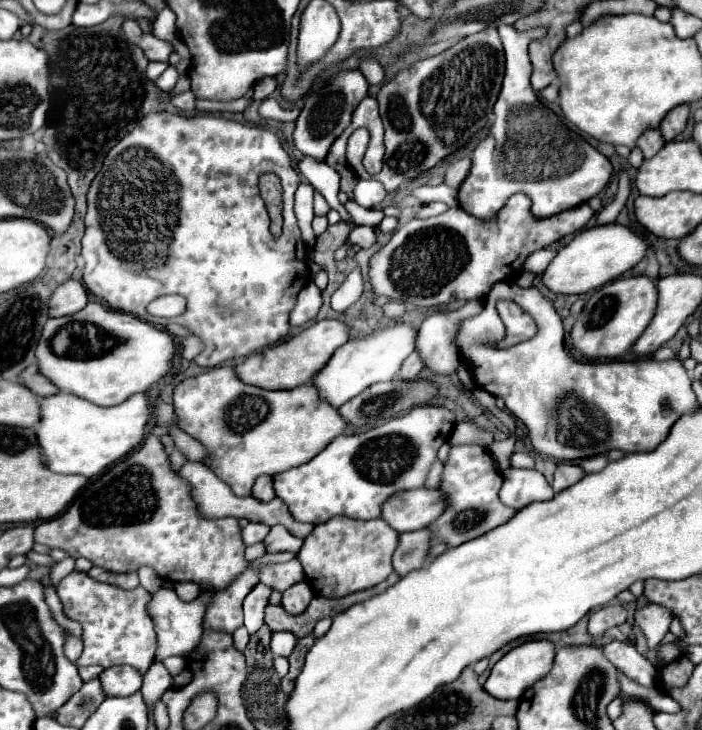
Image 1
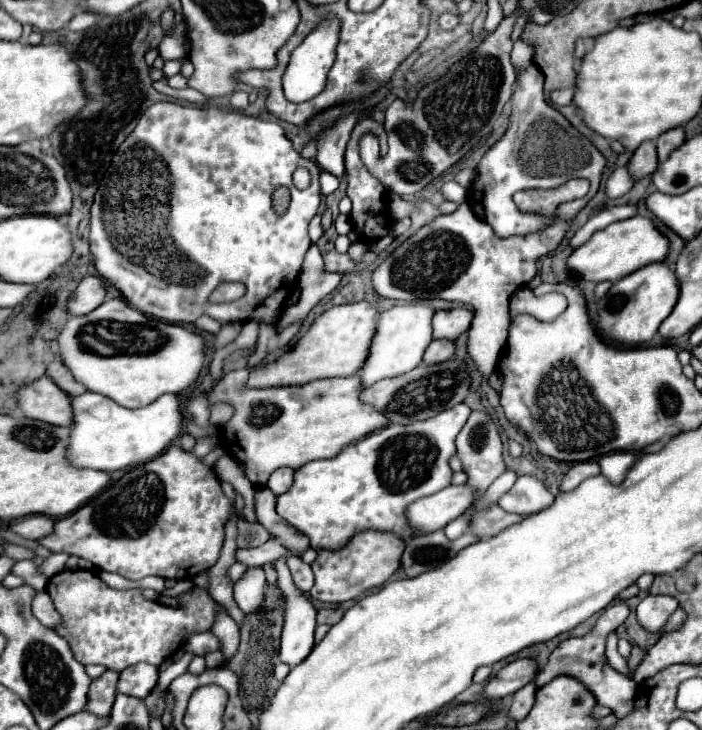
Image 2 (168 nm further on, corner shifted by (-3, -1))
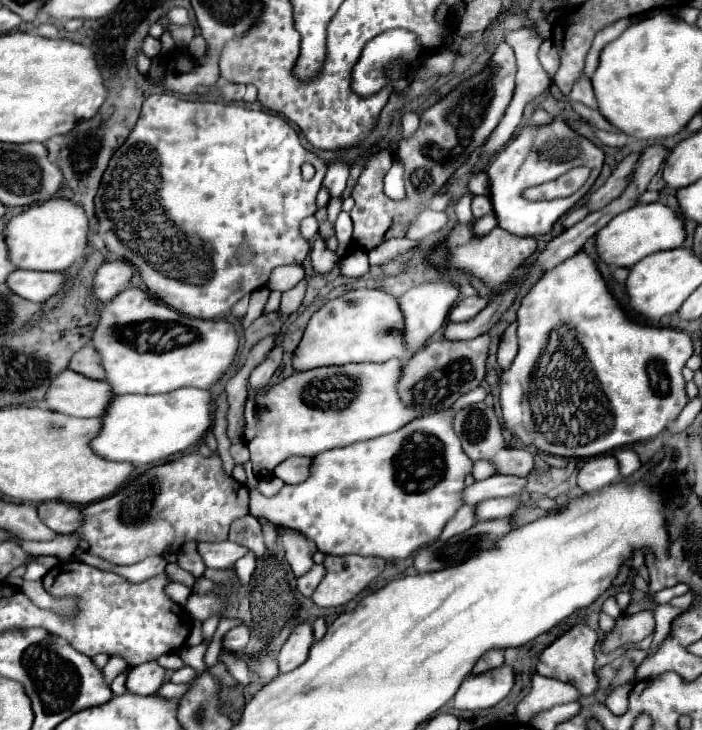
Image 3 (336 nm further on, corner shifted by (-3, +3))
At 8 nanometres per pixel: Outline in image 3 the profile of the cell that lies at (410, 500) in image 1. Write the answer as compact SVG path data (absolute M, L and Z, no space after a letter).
M496 474L496 476L490 476L486 480L480 480L480 482L474 482L472 486L468 486L464 490L464 500L470 504L470 506L476 506L478 502L482 500L488 500L488 498L502 498L502 496L516 496L524 490L526 486L526 478L520 478L520 476L504 476L504 474Z

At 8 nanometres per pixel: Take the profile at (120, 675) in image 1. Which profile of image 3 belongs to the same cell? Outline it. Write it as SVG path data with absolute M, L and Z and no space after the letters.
M144 662L140 666L130 668L126 688L132 694L140 694L140 696L156 694L158 688L164 684L164 674L166 670L158 662Z

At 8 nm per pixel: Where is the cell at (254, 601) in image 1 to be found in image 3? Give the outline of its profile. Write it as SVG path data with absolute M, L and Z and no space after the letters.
M248 552L246 556L242 556L242 558L236 562L234 568L236 568L236 574L238 574L240 582L242 582L242 584L248 584L250 576L252 576L252 572L254 572L254 568L256 568L256 556L254 556L252 552Z

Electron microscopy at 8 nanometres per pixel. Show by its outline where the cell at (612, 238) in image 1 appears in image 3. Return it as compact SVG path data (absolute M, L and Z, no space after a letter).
M652 202L652 204L638 204L622 214L618 214L616 218L612 218L610 224L598 232L596 248L604 262L630 268L638 260L646 258L648 254L682 246L684 238L686 238L686 230L684 230L682 218L670 206Z

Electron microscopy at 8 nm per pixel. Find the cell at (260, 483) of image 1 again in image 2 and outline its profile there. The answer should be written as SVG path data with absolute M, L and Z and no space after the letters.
M278 468L276 472L270 474L270 480L268 480L266 488L270 488L276 496L280 496L292 486L292 476L294 476L292 468Z

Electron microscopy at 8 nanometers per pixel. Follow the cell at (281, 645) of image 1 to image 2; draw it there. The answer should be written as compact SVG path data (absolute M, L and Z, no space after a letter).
M286 566L278 568L278 586L286 600L284 628L280 638L280 660L288 666L296 666L310 654L314 646L316 608L312 606L310 598L294 586Z

